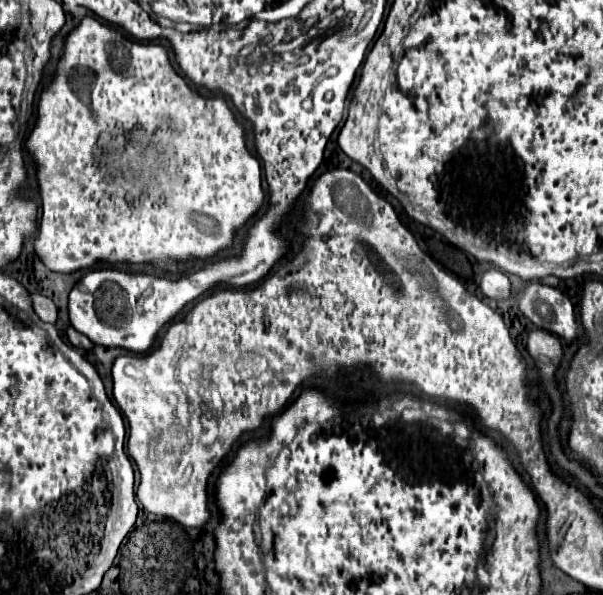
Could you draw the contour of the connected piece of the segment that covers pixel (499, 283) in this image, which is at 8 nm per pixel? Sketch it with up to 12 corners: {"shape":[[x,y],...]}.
{"shape":[[489,269],[481,275],[481,291],[489,299],[509,299],[505,273]]}

